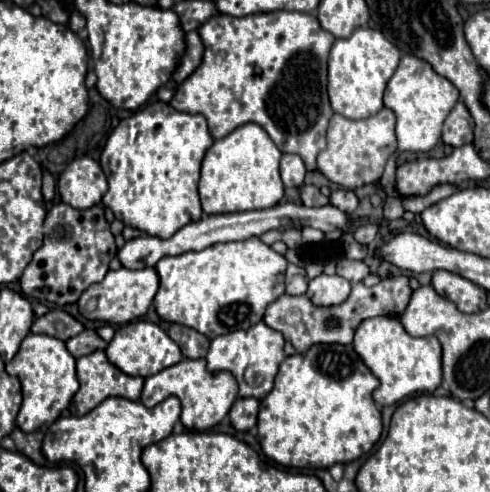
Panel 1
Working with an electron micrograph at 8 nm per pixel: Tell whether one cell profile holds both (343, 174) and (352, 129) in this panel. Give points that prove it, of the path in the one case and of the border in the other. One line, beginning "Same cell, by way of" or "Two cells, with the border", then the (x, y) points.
Same cell, by way of (342, 169)

